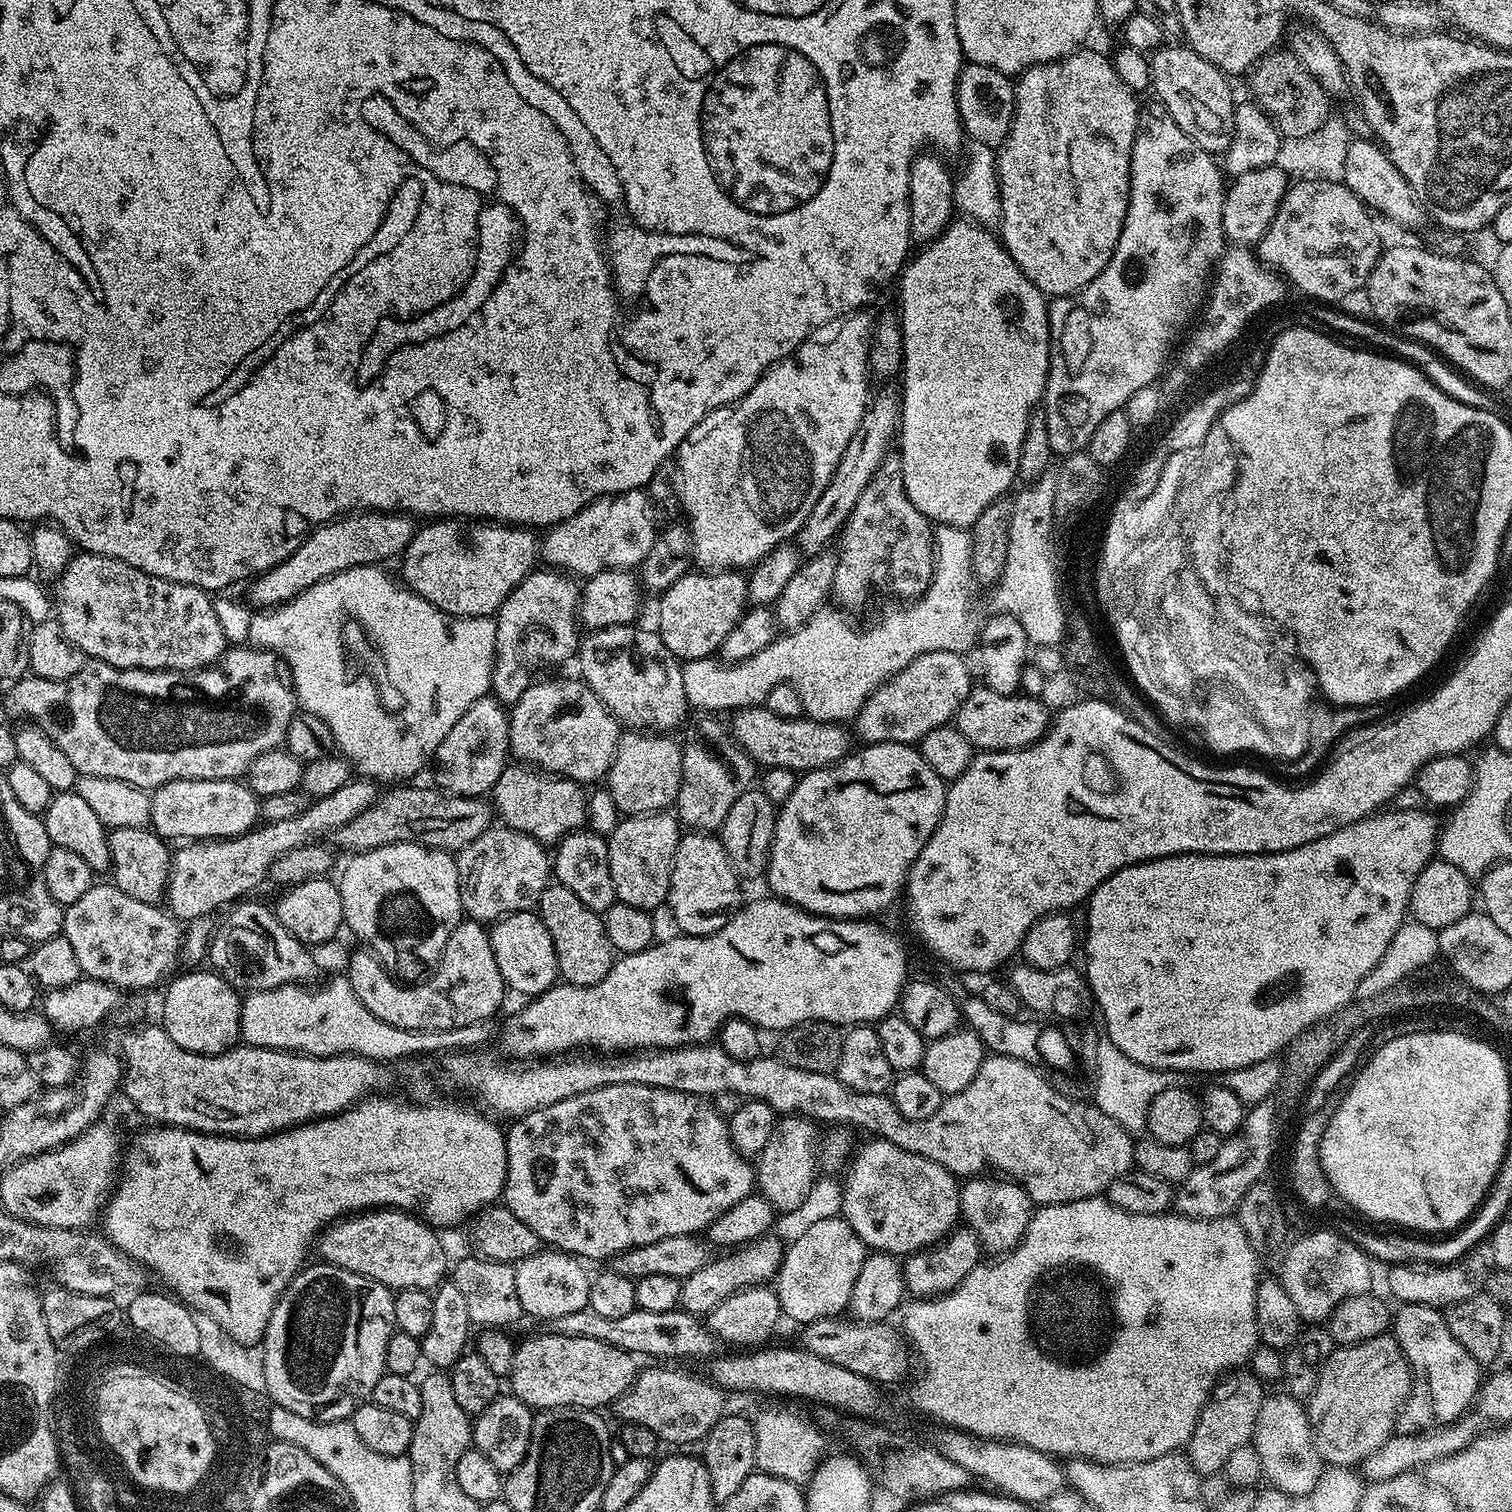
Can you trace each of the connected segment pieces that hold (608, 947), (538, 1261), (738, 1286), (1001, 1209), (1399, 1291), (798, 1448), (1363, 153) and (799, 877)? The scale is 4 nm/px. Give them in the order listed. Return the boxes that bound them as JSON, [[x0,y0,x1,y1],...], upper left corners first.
[[538,882,618,986],[515,1250,592,1322],[680,1234,785,1316],[960,1174,1032,1254],[1387,1242,1496,1310],[755,1408,825,1486],[1343,139,1426,228],[766,744,946,920]]

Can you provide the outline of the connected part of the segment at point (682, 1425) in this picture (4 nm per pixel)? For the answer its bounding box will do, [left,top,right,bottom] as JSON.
[614,1366,726,1445]

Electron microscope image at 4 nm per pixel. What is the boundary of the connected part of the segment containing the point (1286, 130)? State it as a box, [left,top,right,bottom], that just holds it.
[1246,50,1330,138]

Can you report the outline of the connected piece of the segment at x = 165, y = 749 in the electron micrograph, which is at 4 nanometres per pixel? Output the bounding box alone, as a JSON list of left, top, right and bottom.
[4,646,298,790]

